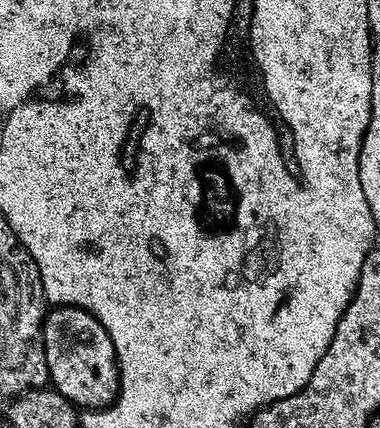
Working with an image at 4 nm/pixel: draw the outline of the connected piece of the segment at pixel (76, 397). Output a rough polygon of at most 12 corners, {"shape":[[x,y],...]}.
{"shape":[[86,310],[45,315],[51,387],[80,410],[120,391],[110,334]]}

